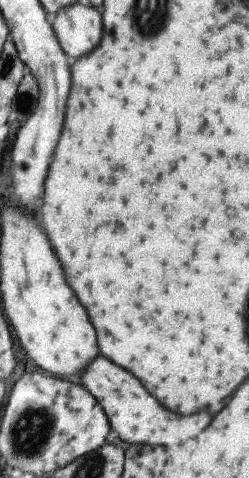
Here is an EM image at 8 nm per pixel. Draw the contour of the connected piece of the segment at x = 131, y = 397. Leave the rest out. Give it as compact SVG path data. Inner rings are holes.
M97 356L89 363L89 368L78 374L81 386L93 396L103 409L107 417L110 430L129 444L163 445L183 444L191 438L195 438L197 432L201 432L209 424L207 412L197 412L191 416L179 416L169 410L165 410L139 382L135 376L131 376L121 366L109 362L103 356Z

